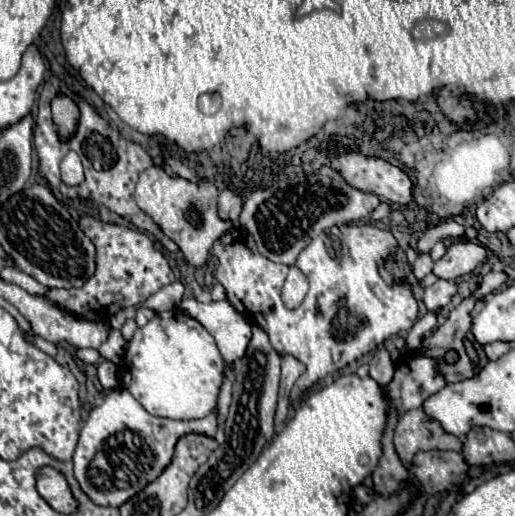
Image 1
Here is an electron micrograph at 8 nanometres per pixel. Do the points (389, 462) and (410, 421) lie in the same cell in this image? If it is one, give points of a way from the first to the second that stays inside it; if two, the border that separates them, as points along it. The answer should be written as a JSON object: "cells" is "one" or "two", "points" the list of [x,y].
{"cells":"two","points":[[398,415],[398,422],[394,429],[394,447],[401,462],[409,466]]}

